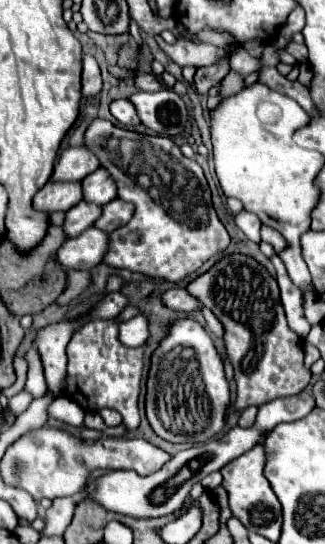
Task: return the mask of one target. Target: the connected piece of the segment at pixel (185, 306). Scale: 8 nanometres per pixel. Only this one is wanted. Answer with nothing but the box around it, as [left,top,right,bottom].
[162,288,202,312]

